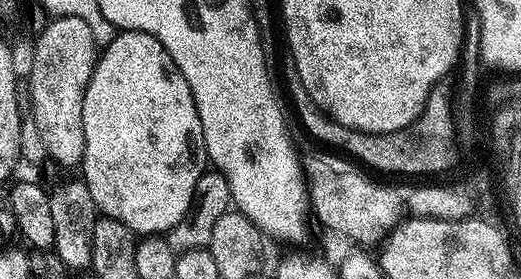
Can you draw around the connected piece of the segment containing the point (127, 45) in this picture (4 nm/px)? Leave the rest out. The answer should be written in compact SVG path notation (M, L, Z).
M118 31L115 34L111 43L105 44L101 48L98 61L94 65L94 72L92 77L88 81L86 86L86 92L84 93L84 105L82 106L82 116L84 117L84 157L80 164L80 172L82 171L81 178L88 185L88 193L92 193L92 201L97 205L99 212L105 218L115 219L120 221L124 225L128 225L128 229L133 231L135 236L145 237L148 235L161 235L165 236L166 232L172 229L172 225L176 225L176 221L180 221L180 217L184 217L184 213L188 213L188 205L192 201L192 193L196 189L196 181L200 181L203 171L207 170L208 160L206 157L206 146L202 140L202 126L200 125L200 113L196 113L196 101L192 101L192 89L188 89L188 81L184 81L184 73L180 73L180 69L176 69L172 66L170 58L166 56L166 50L164 45L160 45L160 41L154 36L144 33L143 31Z

